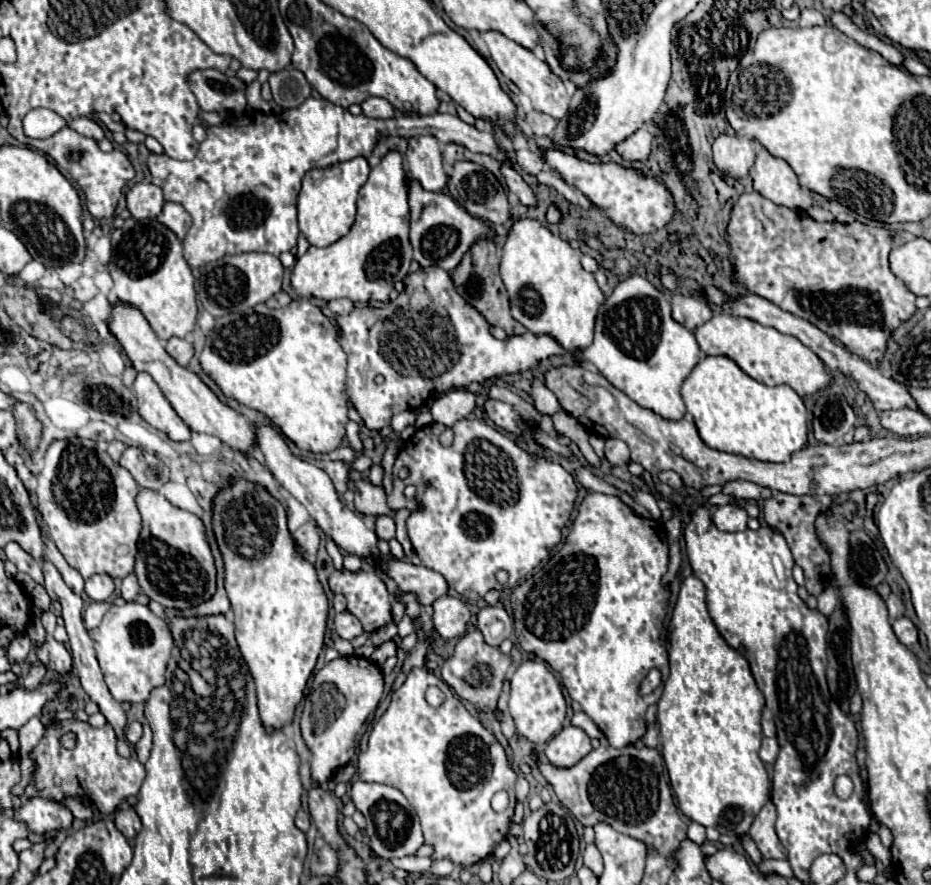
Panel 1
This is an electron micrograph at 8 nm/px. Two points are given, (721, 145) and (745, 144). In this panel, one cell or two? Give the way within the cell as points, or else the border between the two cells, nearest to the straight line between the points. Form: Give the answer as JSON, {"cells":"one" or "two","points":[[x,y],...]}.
{"cells":"one","points":[[733,141]]}

